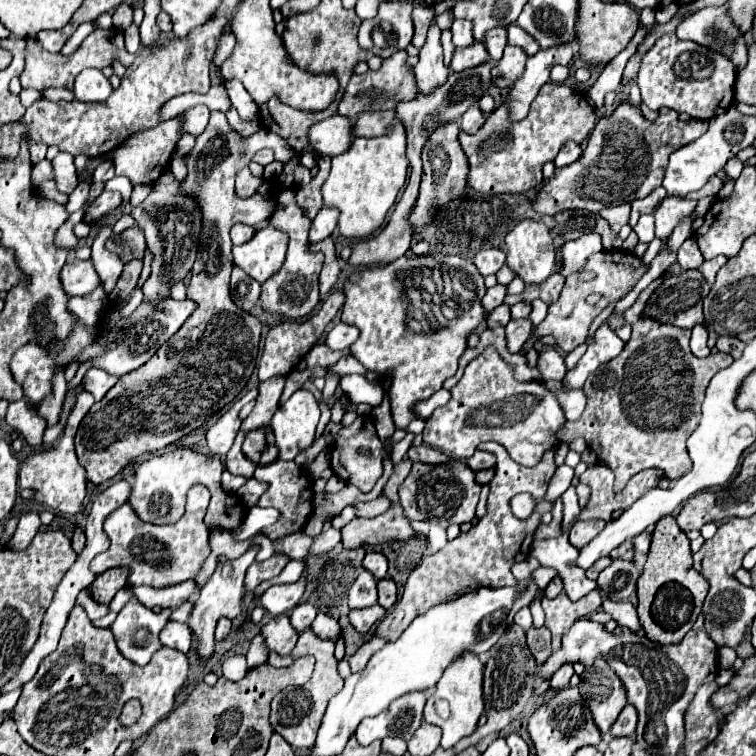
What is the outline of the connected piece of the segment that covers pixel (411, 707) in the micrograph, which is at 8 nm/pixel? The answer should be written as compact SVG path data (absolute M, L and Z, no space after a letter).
M424 691L400 695L384 713L364 719L356 729L356 739L360 741L360 745L370 745L374 739L384 739L388 735L408 741L408 737L412 737L412 733L420 727L424 703Z

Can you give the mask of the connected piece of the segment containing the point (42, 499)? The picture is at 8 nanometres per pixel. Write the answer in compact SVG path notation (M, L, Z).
M80 393L76 399L76 405L66 421L64 427L64 435L60 435L56 439L56 443L46 449L46 451L36 451L28 457L24 457L24 461L20 463L20 471L18 471L18 487L20 489L32 489L34 497L32 501L48 505L60 513L76 514L84 513L84 497L86 497L86 471L82 469L82 465L76 459L76 451L74 451L74 435L76 429L82 421L82 417L88 413L88 409L94 405L92 397L88 397L88 393Z

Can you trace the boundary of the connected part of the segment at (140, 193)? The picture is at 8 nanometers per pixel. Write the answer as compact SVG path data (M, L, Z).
M148 184L148 185L139 185L133 189L131 198L130 198L130 202L133 208L140 205L147 198L152 188L153 188L153 185Z

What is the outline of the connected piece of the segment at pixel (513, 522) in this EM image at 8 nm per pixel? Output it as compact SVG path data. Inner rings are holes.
M492 441L480 443L478 449L484 449L484 451L490 451L496 455L494 477L488 483L490 495L488 495L488 503L486 503L486 515L482 519L478 519L478 523L468 533L460 533L454 541L448 541L448 545L444 549L426 557L422 561L422 565L410 573L400 601L396 601L392 611L380 621L376 635L386 637L388 641L394 641L396 635L400 635L414 621L414 617L418 617L418 613L420 615L426 613L432 605L450 601L450 599L462 595L462 591L468 593L468 589L478 589L480 585L514 585L516 583L514 575L510 573L510 567L516 561L520 561L522 543L524 543L524 559L526 559L526 555L530 551L532 535L534 535L536 527L540 525L542 513L552 511L552 505L546 503L542 497L546 493L546 479L550 481L556 471L554 453L546 451L538 465L522 467L522 465L516 465L508 457L506 449L498 443L492 443ZM518 493L530 493L538 501L534 507L534 513L524 521L516 519L510 509L510 499Z

